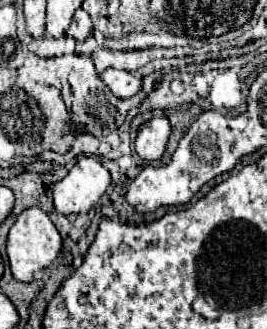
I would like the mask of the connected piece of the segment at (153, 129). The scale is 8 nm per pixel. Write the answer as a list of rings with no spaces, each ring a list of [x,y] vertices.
[[[165,115],[153,117],[145,125],[141,125],[135,139],[135,151],[145,161],[157,161],[165,153],[169,135],[171,135],[171,127],[167,117]]]

